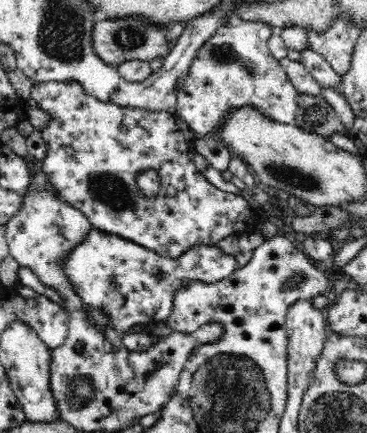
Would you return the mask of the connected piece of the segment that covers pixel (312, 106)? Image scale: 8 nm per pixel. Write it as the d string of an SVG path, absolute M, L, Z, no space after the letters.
M298 94L293 124L302 131L317 133L321 137L347 134L347 128L335 109L323 98Z

